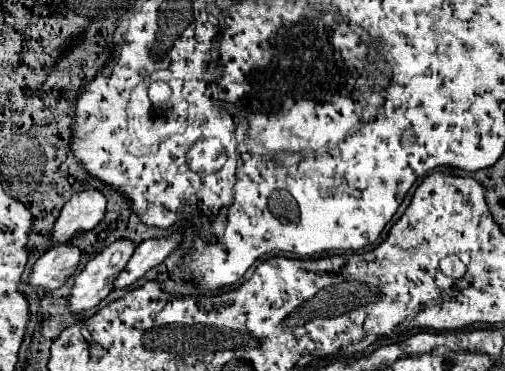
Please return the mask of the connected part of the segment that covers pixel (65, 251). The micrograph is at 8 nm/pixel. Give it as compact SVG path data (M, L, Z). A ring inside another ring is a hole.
M72 244L52 246L44 252L32 268L28 284L36 290L52 292L60 288L76 270L80 260L80 250Z

